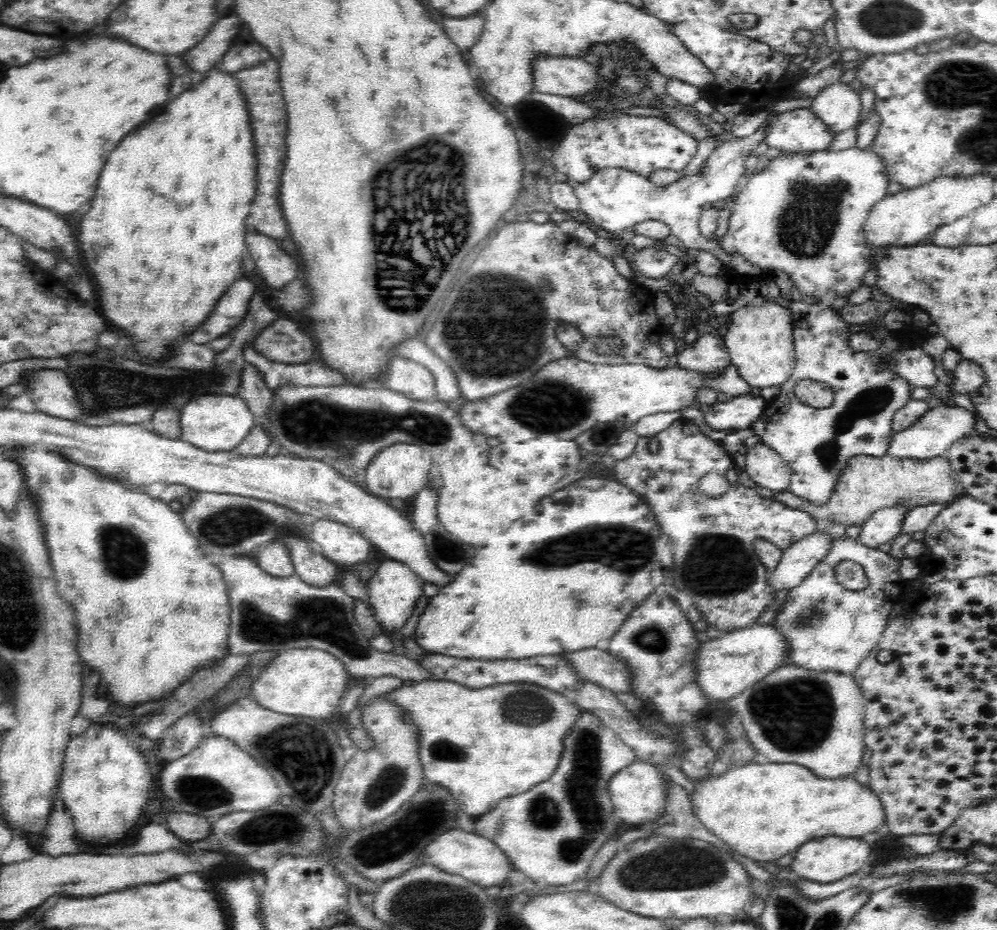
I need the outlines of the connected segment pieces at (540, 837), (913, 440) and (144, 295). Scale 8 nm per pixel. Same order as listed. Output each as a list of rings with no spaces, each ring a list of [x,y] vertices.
[[[592,711],[581,713],[563,740],[562,756],[550,780],[528,792],[504,798],[494,810],[478,818],[474,834],[488,838],[513,864],[521,878],[562,886],[585,879],[598,850],[625,826],[613,818],[608,795],[610,777],[639,758]]]
[[[946,404],[930,409],[923,414],[913,426],[896,432],[887,454],[902,459],[922,459],[926,460],[932,457],[942,457],[950,448],[950,445],[956,444],[960,438],[970,435],[975,428],[974,413],[958,405]]]
[[[210,70],[208,78],[202,78],[200,84],[180,94],[178,100],[172,100],[166,104],[166,110],[152,118],[146,126],[136,128],[126,136],[114,152],[110,152],[108,162],[100,174],[96,196],[92,200],[90,212],[84,214],[82,222],[76,227],[76,234],[80,240],[82,256],[90,268],[90,274],[98,286],[98,298],[100,308],[104,310],[104,318],[110,320],[112,326],[116,326],[120,332],[126,332],[134,340],[134,348],[146,356],[144,360],[158,360],[168,356],[168,344],[172,344],[182,334],[190,334],[206,316],[214,310],[216,302],[222,294],[226,294],[228,286],[234,280],[240,278],[242,262],[248,257],[246,238],[246,218],[250,217],[250,204],[254,200],[258,186],[258,169],[256,169],[256,151],[254,137],[250,126],[250,113],[246,106],[246,99],[242,95],[238,79],[234,73],[222,74],[222,71]]]

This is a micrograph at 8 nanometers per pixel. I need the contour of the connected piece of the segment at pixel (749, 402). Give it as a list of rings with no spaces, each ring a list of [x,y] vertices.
[[[742,395],[717,402],[704,413],[704,418],[712,430],[746,429],[758,420],[768,402],[762,396]]]

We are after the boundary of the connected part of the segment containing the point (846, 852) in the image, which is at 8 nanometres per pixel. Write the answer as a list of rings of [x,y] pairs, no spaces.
[[[826,836],[810,840],[798,848],[793,855],[793,861],[789,866],[789,874],[800,878],[818,882],[834,882],[848,875],[853,875],[864,864],[868,863],[870,853],[875,847],[870,847],[868,842],[860,838],[848,836]]]

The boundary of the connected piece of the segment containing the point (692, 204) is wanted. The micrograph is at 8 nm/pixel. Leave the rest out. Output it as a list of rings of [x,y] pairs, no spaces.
[[[766,123],[750,136],[725,140],[712,151],[697,174],[691,177],[683,177],[682,175],[681,178],[678,178],[678,181],[664,187],[656,186],[653,182],[650,182],[648,177],[625,168],[604,168],[600,172],[596,172],[588,182],[576,186],[575,193],[579,200],[579,211],[584,212],[587,222],[590,222],[590,224],[604,228],[614,234],[618,234],[626,228],[631,228],[637,222],[658,220],[658,222],[665,223],[668,226],[672,239],[678,238],[683,242],[685,250],[704,249],[704,252],[713,254],[722,261],[722,264],[730,265],[741,274],[763,272],[757,266],[746,262],[740,255],[735,255],[732,258],[732,254],[722,250],[716,239],[704,238],[704,235],[698,229],[698,224],[703,204],[736,195],[744,181],[746,160],[748,160],[748,156],[754,154],[756,146],[764,142],[764,136],[766,136]]]

